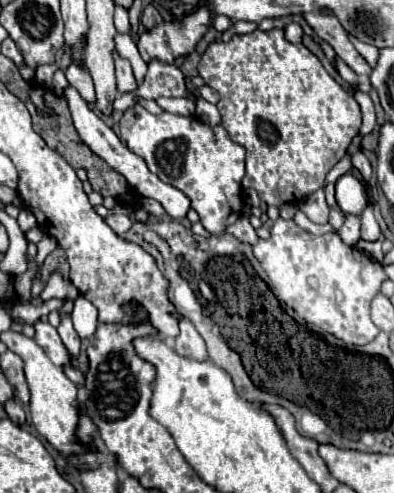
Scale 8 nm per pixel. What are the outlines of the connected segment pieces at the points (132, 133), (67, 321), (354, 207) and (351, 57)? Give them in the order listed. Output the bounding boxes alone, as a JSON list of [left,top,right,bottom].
[[121,104,245,234],[57,314,81,366],[337,174,367,214],[303,12,371,76]]

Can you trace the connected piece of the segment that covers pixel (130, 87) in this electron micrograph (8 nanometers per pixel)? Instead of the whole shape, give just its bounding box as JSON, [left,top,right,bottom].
[115,52,137,92]

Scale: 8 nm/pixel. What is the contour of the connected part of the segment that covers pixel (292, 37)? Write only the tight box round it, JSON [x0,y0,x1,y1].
[285,22,303,42]

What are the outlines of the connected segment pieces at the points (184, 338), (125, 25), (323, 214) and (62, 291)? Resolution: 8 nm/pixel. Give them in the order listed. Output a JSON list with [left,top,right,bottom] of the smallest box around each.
[[175,318,209,360],[115,6,129,34],[299,190,329,224],[45,272,79,300]]

